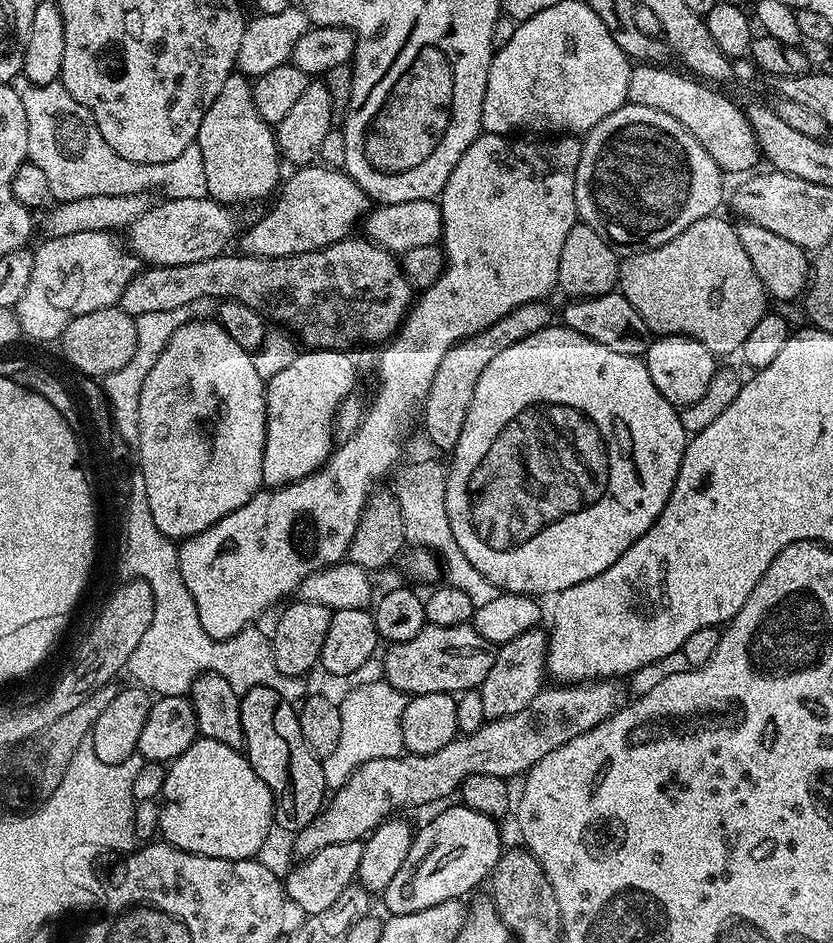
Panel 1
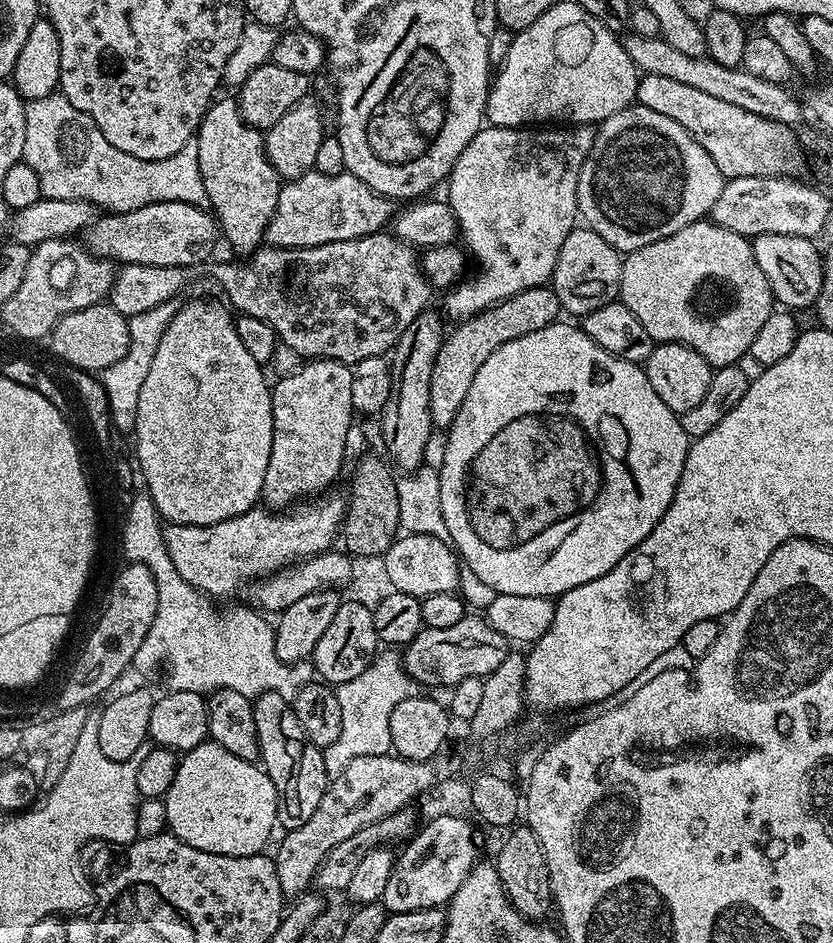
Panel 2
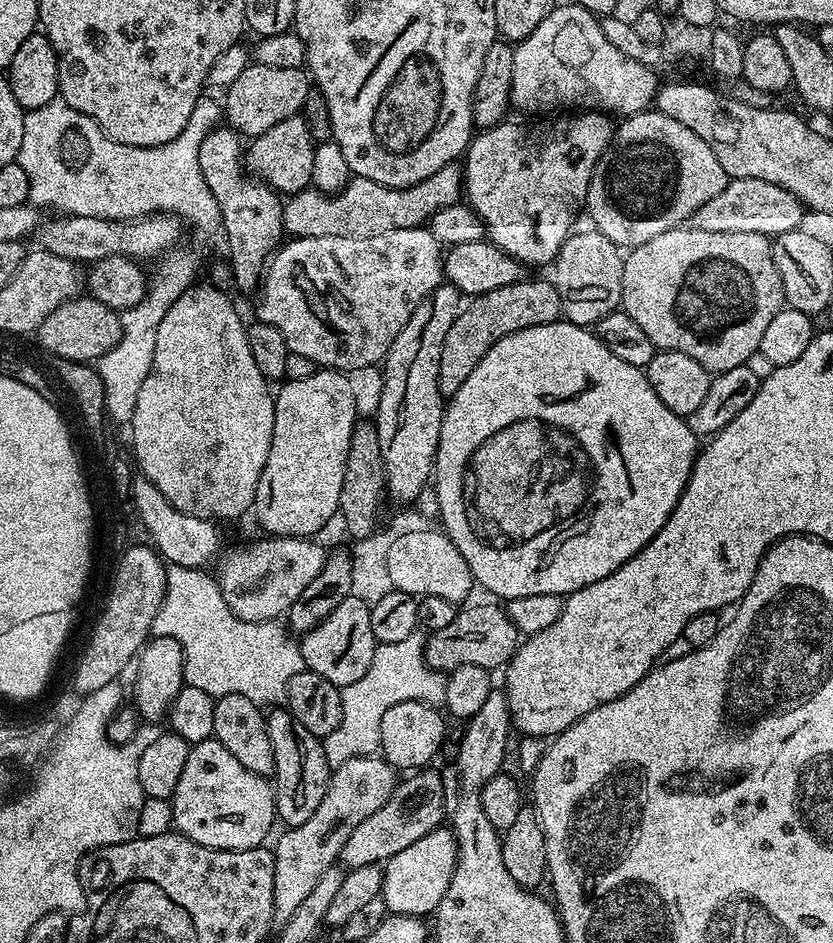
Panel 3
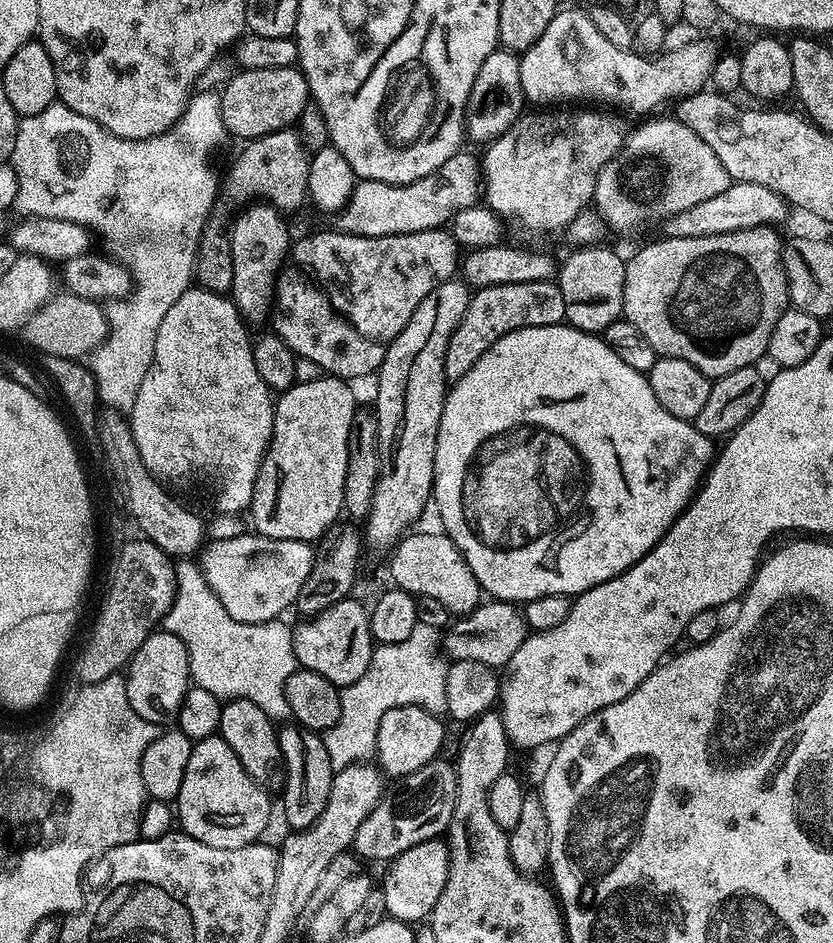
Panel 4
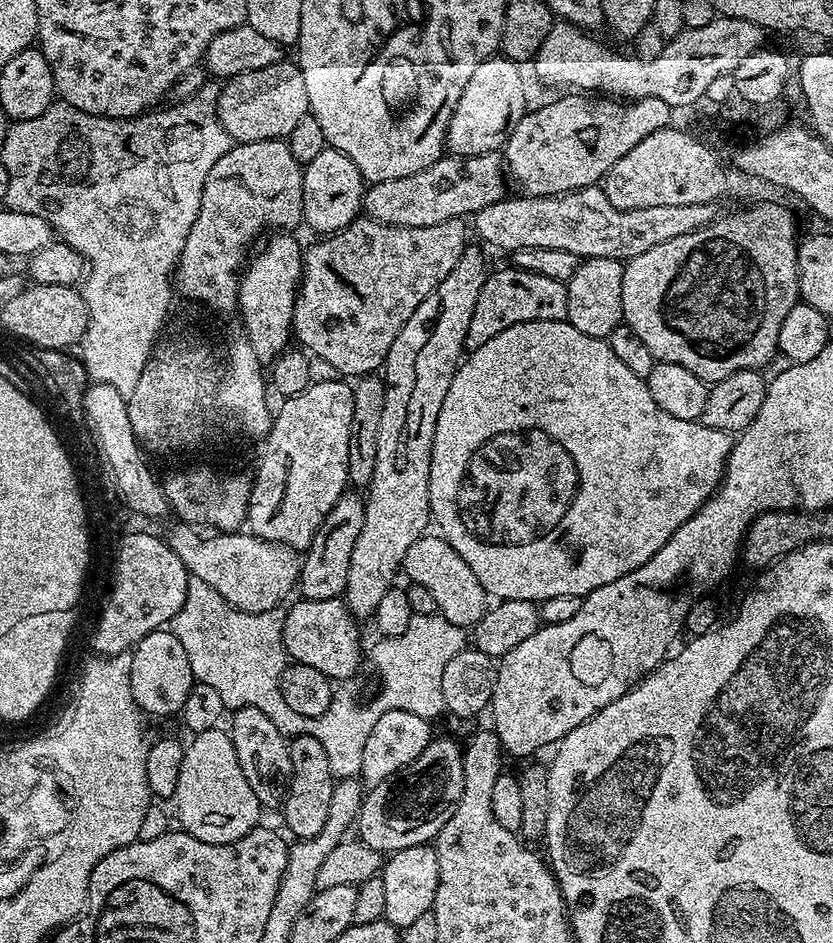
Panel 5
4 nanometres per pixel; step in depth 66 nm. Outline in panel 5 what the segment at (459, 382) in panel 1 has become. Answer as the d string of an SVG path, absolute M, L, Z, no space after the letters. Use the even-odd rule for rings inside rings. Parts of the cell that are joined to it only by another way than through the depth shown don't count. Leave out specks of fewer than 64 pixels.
M515 266L489 271L482 290L478 290L478 302L474 302L474 314L470 314L470 326L464 338L465 349L482 346L494 334L502 334L515 324L535 320L568 319L568 286L563 280L546 278L546 274L534 274Z

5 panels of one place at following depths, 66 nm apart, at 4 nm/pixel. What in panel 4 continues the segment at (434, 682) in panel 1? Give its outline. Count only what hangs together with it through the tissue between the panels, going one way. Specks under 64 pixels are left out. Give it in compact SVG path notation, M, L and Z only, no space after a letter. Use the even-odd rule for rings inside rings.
M493 599L491 602L481 602L467 616L461 616L453 623L447 629L444 648L452 660L482 662L500 670L508 665L510 658L514 658L514 650L522 646L529 634L530 629L524 620L524 613L515 603Z

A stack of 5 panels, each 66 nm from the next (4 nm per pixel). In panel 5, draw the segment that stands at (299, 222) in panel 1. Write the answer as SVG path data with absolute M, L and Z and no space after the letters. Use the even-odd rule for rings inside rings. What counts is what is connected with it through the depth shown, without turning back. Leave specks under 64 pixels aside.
M487 152L477 156L454 156L445 154L426 170L418 170L418 174L406 174L406 178L390 178L386 182L372 184L365 191L363 211L380 224L394 226L434 226L438 222L459 220L469 214L481 212L486 206L505 199L504 180L506 181L506 165L500 152Z

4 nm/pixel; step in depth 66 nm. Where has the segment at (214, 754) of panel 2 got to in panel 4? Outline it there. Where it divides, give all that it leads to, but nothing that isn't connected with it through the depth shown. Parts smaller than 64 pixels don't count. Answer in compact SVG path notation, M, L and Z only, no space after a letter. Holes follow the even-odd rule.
M217 734L197 740L190 750L190 763L182 778L182 790L174 801L174 816L179 827L190 838L206 842L206 846L237 848L257 843L268 828L272 816L269 793L246 774L246 766L238 762L238 754Z

